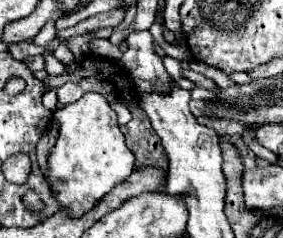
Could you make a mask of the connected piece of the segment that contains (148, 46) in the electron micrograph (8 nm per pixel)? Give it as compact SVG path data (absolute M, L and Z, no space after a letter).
M131 31L125 41L127 51L119 63L131 79L143 79L149 83L153 83L153 79L161 79L161 83L171 83L149 31Z

